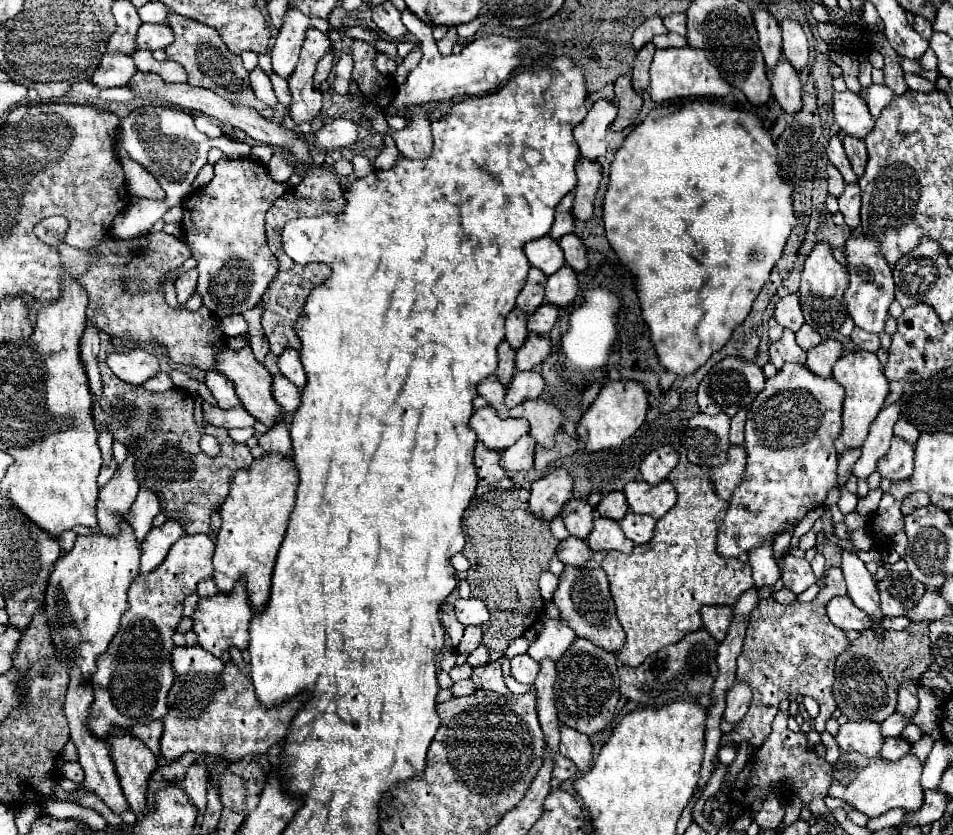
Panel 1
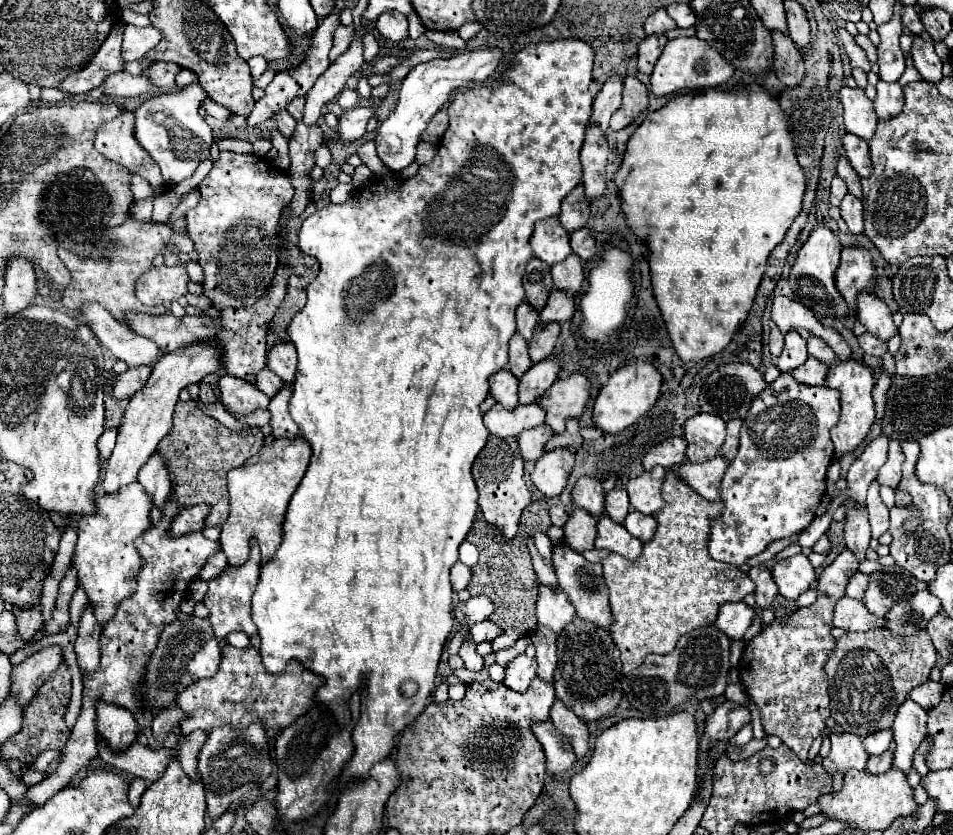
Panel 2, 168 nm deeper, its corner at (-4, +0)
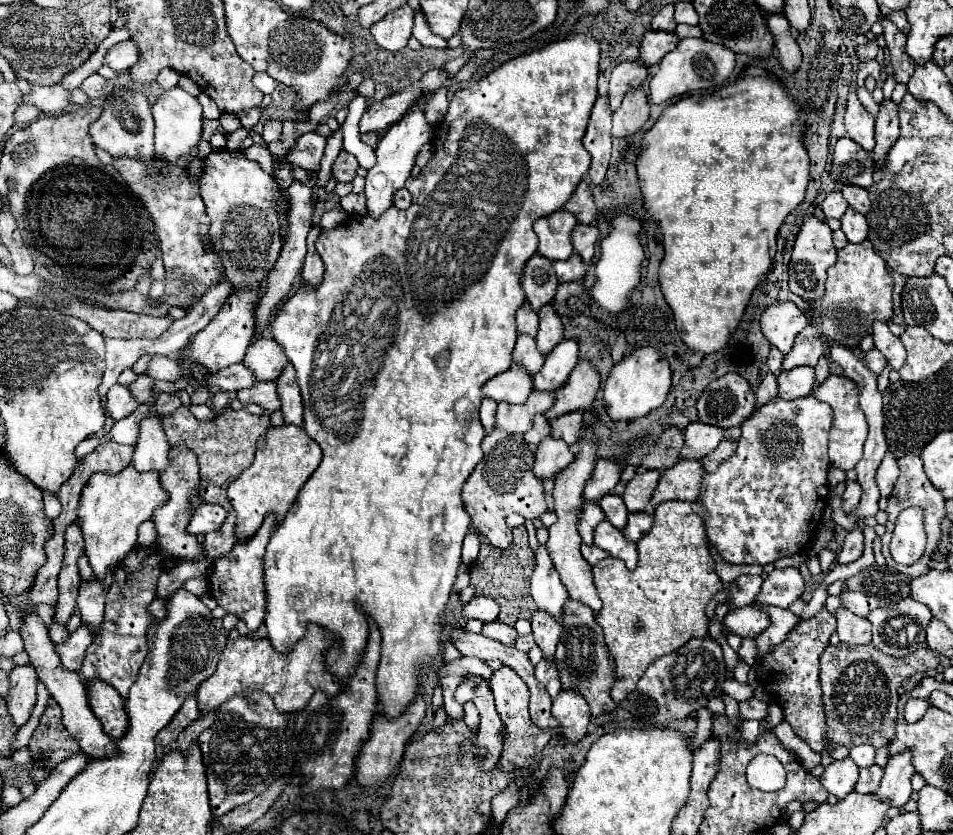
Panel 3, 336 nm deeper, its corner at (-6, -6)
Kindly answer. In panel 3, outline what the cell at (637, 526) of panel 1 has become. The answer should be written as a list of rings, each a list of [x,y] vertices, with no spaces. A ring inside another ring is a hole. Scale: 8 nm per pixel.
[[[647,511],[629,513],[629,523],[627,523],[627,527],[623,529],[623,535],[625,535],[629,541],[635,541],[635,543],[637,543],[643,535],[649,533],[651,525],[653,525],[651,513],[647,513]]]

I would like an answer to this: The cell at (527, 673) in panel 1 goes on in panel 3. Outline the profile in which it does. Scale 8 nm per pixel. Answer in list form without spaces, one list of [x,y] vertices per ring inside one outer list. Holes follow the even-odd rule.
[[[501,667],[499,671],[493,673],[493,677],[489,679],[489,687],[493,691],[495,697],[495,705],[497,705],[497,713],[501,715],[505,727],[507,727],[507,739],[503,743],[503,751],[501,751],[501,771],[513,771],[515,767],[531,767],[533,765],[533,757],[537,753],[543,751],[543,747],[549,743],[551,737],[555,737],[553,731],[541,731],[539,727],[535,727],[529,719],[529,711],[527,711],[527,701],[529,701],[529,689],[525,687],[525,683],[521,683],[521,677],[515,671],[509,671],[509,667]]]

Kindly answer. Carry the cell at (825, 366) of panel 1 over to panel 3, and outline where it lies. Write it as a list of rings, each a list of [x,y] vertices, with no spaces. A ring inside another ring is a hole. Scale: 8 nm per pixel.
[[[795,367],[791,371],[781,371],[777,375],[777,381],[779,381],[781,399],[807,397],[815,389],[815,369],[813,367]]]

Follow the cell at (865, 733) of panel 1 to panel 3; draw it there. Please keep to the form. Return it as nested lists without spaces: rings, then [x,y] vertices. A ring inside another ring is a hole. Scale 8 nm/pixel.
[[[845,757],[825,767],[821,775],[821,783],[831,795],[835,795],[837,799],[845,799],[845,795],[855,789],[857,775],[859,775],[859,767],[853,763],[851,757]]]

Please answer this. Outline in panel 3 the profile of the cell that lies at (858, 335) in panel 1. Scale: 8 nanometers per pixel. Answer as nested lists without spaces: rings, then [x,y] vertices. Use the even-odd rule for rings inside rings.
[[[871,349],[871,351],[867,351],[865,353],[865,363],[867,363],[867,367],[873,371],[873,373],[881,373],[883,371],[883,367],[885,367],[885,357],[877,351],[877,349]]]

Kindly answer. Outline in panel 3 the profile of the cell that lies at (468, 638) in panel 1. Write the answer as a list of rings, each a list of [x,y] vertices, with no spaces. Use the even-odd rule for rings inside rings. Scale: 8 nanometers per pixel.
[[[501,621],[485,623],[481,633],[483,633],[485,637],[495,639],[495,641],[501,641],[501,643],[505,643],[505,645],[513,645],[515,639],[517,639],[517,631],[515,631],[515,627],[509,627],[509,625],[501,623]]]

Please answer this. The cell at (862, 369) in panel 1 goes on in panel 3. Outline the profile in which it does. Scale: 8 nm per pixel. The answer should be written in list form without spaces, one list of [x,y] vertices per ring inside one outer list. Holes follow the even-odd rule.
[[[829,375],[825,379],[825,383],[821,383],[817,387],[817,391],[813,391],[811,395],[817,397],[819,401],[829,403],[833,407],[833,411],[835,411],[835,419],[833,419],[833,427],[831,427],[831,435],[829,435],[829,459],[831,459],[831,465],[839,467],[843,471],[853,469],[855,463],[863,455],[863,443],[867,439],[867,429],[869,429],[865,413],[859,407],[857,383],[853,383],[845,375]]]

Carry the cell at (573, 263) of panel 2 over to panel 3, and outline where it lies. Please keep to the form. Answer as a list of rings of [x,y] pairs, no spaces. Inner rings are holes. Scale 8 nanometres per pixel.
[[[575,253],[565,261],[555,261],[553,269],[557,273],[557,281],[559,283],[567,283],[567,281],[581,281],[585,277],[585,267],[581,257]]]

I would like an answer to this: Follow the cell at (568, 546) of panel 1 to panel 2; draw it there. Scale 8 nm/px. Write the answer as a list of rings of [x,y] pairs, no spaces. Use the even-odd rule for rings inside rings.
[[[575,509],[573,515],[569,517],[569,521],[565,523],[563,531],[565,531],[565,539],[567,545],[579,553],[593,549],[593,541],[595,541],[595,525],[597,525],[597,517],[591,515],[585,509]]]

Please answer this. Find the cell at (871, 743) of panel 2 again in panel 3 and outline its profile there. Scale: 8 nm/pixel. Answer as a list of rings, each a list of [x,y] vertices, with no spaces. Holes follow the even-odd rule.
[[[857,745],[857,747],[851,747],[849,757],[853,757],[853,761],[859,767],[869,767],[875,763],[875,749],[869,745]]]

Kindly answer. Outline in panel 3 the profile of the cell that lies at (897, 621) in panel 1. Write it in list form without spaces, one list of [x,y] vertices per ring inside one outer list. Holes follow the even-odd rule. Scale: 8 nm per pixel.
[[[839,607],[835,617],[837,617],[837,635],[841,643],[867,645],[871,641],[871,623],[865,617],[853,615],[845,607]]]

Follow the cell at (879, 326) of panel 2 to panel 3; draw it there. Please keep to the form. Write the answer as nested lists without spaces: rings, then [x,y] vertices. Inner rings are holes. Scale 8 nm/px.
[[[885,321],[873,323],[873,333],[871,335],[873,335],[873,341],[875,341],[875,349],[879,349],[887,357],[889,365],[893,369],[901,369],[901,365],[905,363],[905,347],[901,345],[899,337],[895,337],[889,331],[887,323]]]

